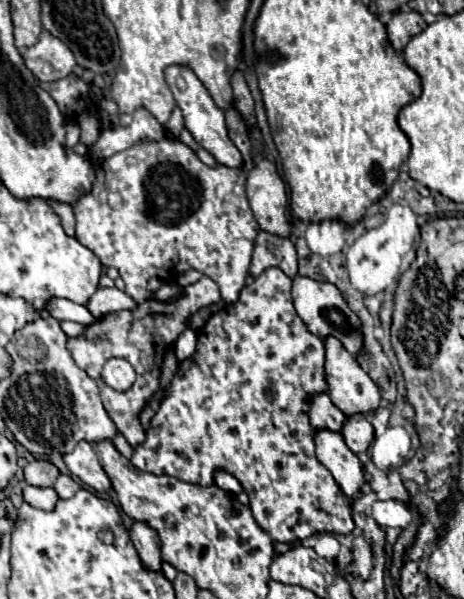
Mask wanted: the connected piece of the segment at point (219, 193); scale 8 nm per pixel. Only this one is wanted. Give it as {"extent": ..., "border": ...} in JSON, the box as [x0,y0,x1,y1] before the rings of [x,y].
{"extent":[74,139,260,303],"border":[[[178,139],[138,141],[136,145],[114,153],[98,167],[94,187],[88,195],[74,203],[76,239],[94,251],[104,267],[118,269],[126,283],[126,293],[138,303],[152,297],[146,289],[148,279],[158,277],[164,283],[174,283],[178,275],[196,269],[214,279],[220,287],[222,299],[234,303],[244,287],[254,239],[260,225],[246,199],[246,173],[244,169],[230,169],[218,165],[216,169],[204,165],[198,155]]]}

